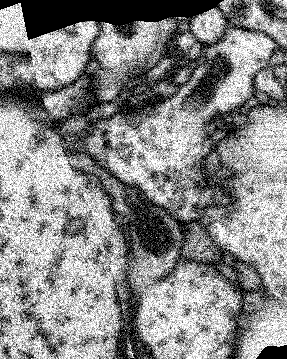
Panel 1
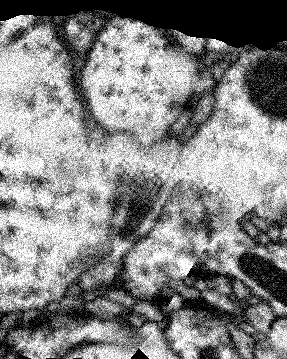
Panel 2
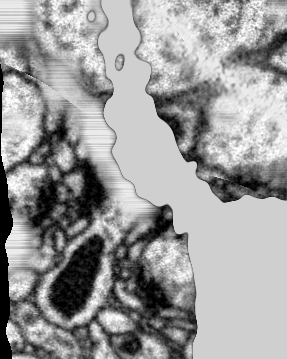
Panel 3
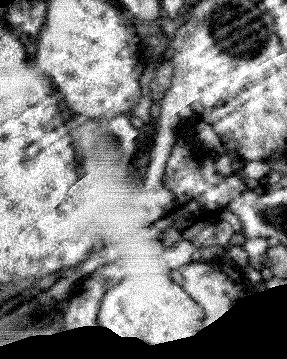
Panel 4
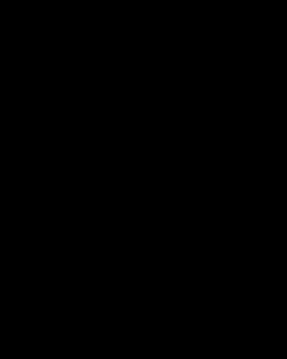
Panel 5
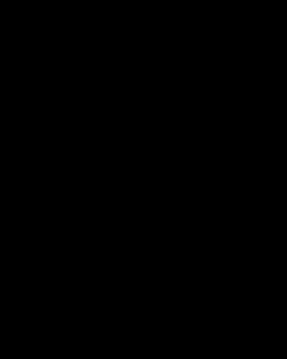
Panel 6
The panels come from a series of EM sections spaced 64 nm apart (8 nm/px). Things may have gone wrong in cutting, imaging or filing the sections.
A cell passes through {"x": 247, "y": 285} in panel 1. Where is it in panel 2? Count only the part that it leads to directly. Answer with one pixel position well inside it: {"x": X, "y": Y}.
{"x": 204, "y": 107}

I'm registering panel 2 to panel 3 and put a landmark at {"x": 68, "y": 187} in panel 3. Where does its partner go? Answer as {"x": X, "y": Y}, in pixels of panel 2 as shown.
{"x": 192, "y": 288}

